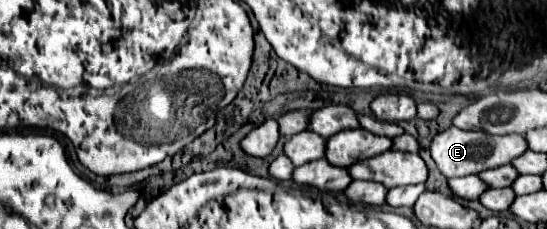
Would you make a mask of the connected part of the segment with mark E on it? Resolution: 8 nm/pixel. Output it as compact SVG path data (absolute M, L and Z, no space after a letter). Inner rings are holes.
M456 126L446 128L444 132L436 134L430 144L430 156L436 162L436 168L446 176L468 176L468 174L480 174L482 170L496 168L502 164L510 164L512 158L526 152L526 140L520 134L504 134L504 136L490 136L480 130L458 130Z

